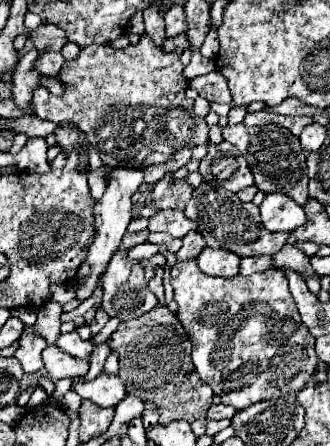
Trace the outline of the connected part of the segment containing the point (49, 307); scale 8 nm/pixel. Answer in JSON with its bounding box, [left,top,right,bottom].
[25,301,61,345]

